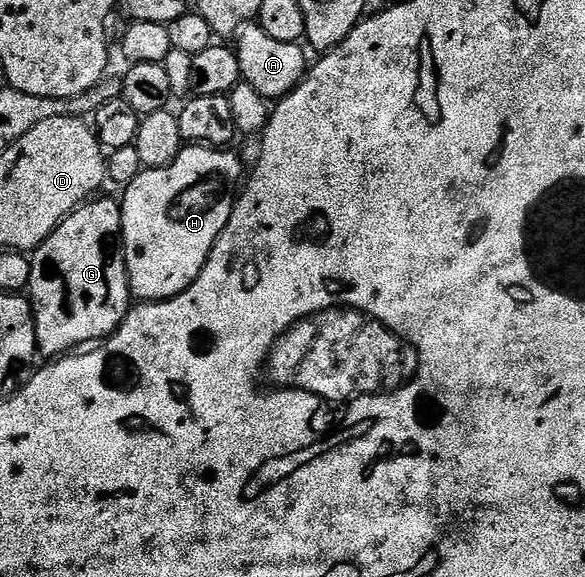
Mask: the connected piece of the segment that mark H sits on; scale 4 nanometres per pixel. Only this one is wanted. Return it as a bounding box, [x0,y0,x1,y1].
[120,144,243,302]

